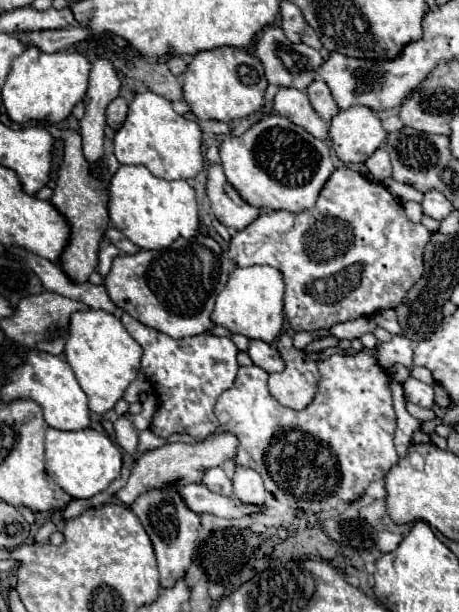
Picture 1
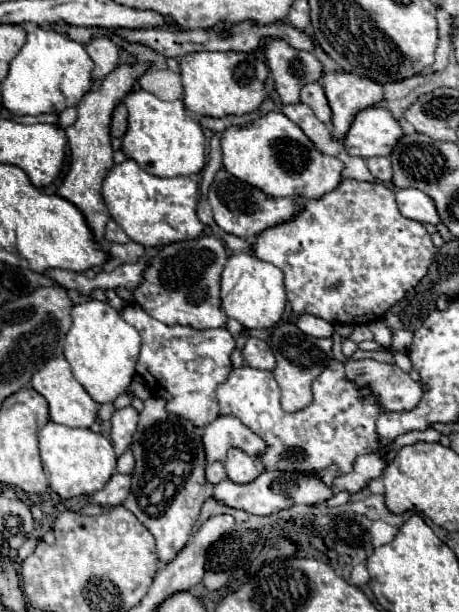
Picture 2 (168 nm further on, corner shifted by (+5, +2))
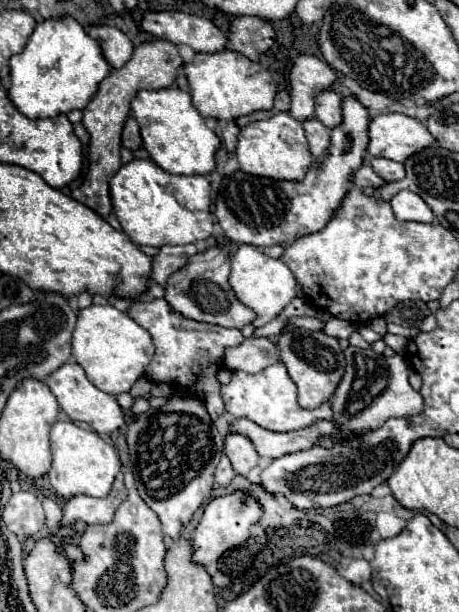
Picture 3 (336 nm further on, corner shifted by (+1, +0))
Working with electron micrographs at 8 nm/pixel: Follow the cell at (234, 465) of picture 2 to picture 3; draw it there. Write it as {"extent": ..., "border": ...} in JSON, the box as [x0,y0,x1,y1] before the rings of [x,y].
{"extent":[225,433,259,477],"border":[[[229,433],[225,437],[225,455],[229,457],[235,473],[243,477],[247,477],[257,467],[259,461],[259,455],[255,447],[249,443],[249,439],[237,433]]]}

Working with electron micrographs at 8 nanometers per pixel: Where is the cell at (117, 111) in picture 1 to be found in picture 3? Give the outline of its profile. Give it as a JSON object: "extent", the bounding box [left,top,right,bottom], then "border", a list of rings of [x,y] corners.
{"extent":[121,115,141,149],"border":[[[131,115],[123,127],[123,135],[121,135],[123,147],[127,149],[137,149],[141,145],[141,135],[139,135],[139,125],[135,121],[135,117]]]}

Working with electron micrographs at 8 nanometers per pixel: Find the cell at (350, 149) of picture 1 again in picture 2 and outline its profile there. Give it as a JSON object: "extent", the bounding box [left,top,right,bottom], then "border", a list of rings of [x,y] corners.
{"extent":[343,107,403,159],"border":[[[369,107],[357,113],[343,145],[349,155],[359,155],[363,159],[377,155],[389,157],[401,135],[403,127],[389,109]]]}

